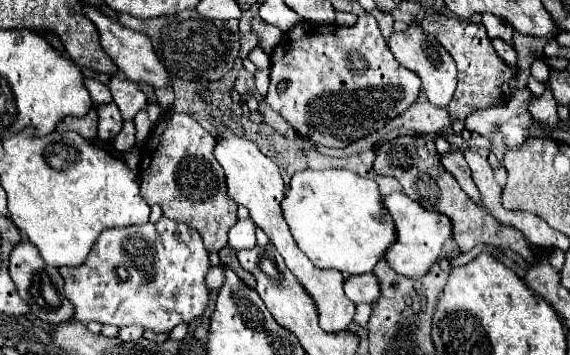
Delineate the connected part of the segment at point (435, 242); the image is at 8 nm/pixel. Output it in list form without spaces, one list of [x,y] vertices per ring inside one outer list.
[[[403,192],[387,194],[381,200],[381,204],[387,210],[387,214],[393,218],[395,230],[397,230],[397,240],[385,252],[383,258],[387,260],[387,264],[395,272],[399,272],[399,274],[403,274],[407,278],[421,278],[435,264],[435,260],[437,260],[437,256],[439,256],[441,248],[443,248],[443,242],[447,238],[451,238],[451,220],[447,216],[443,216],[443,214],[435,214],[435,212],[429,212],[429,210],[421,208],[417,202],[413,202]]]

